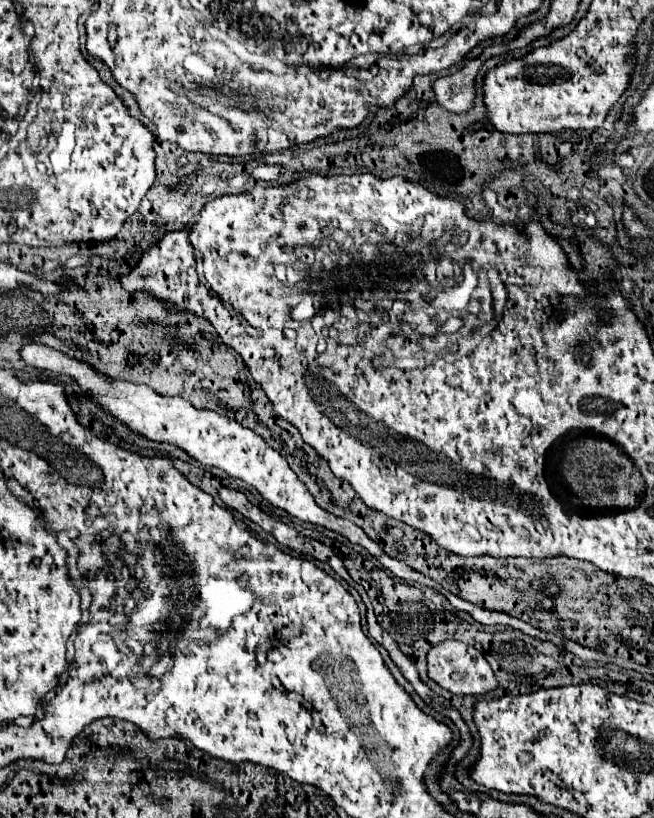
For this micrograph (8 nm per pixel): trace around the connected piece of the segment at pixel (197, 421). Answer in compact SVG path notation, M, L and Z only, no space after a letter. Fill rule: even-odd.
M34 342L24 344L20 348L20 360L28 366L38 368L38 370L48 370L54 374L66 374L66 376L74 378L76 384L80 386L80 390L84 390L88 394L90 402L94 402L96 406L106 410L114 420L126 424L134 434L158 443L172 444L180 450L184 450L184 446L190 444L190 448L184 450L184 452L188 452L188 456L192 456L200 464L216 466L232 478L244 480L246 484L254 486L262 494L262 498L270 500L272 506L282 508L288 514L292 514L304 522L334 530L336 534L346 536L354 544L362 544L378 560L384 556L384 550L376 542L372 542L360 526L352 524L350 520L336 518L334 514L318 508L318 504L314 502L314 498L310 496L306 486L300 484L300 480L290 470L288 462L274 448L270 448L258 434L240 426L238 422L234 422L226 416L220 416L212 410L198 410L192 404L188 404L188 400L184 400L184 398L160 396L152 388L148 388L146 384L128 382L128 380L114 380L102 372L96 372L96 368L90 366L88 362L68 358L60 350L54 350L46 344L34 344ZM298 490L302 490L302 498L304 498L302 502L296 500Z

